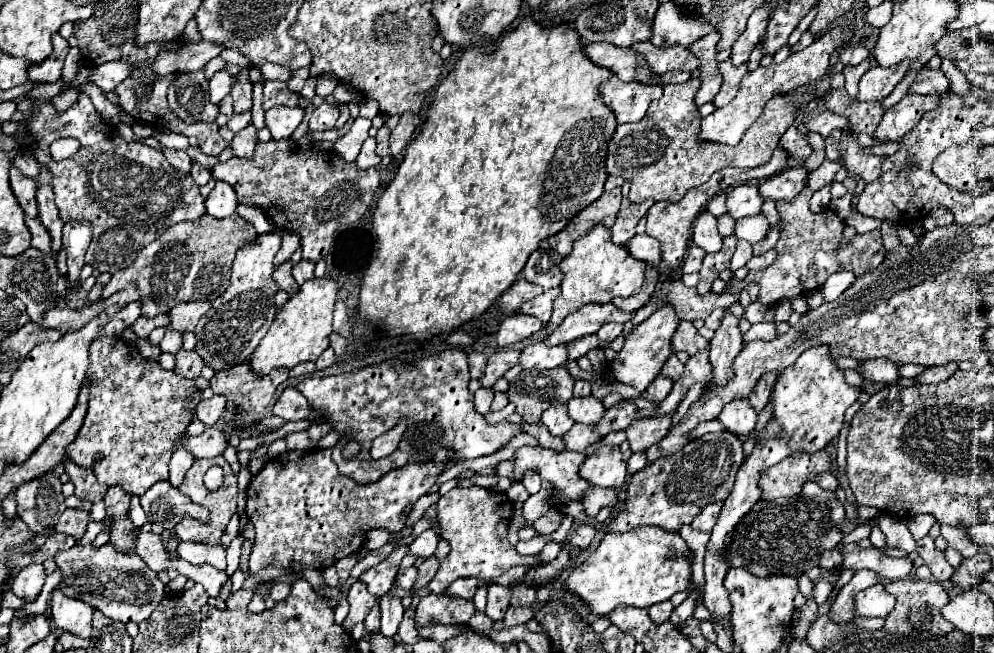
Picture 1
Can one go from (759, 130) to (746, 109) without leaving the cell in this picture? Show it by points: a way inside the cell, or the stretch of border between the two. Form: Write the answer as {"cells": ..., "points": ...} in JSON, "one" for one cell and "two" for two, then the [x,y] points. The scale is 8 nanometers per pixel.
{"cells":"two","points":[[701,118],[699,134],[701,142],[736,146],[742,140],[750,125],[764,112],[764,107],[770,99],[780,95],[790,95]]}

